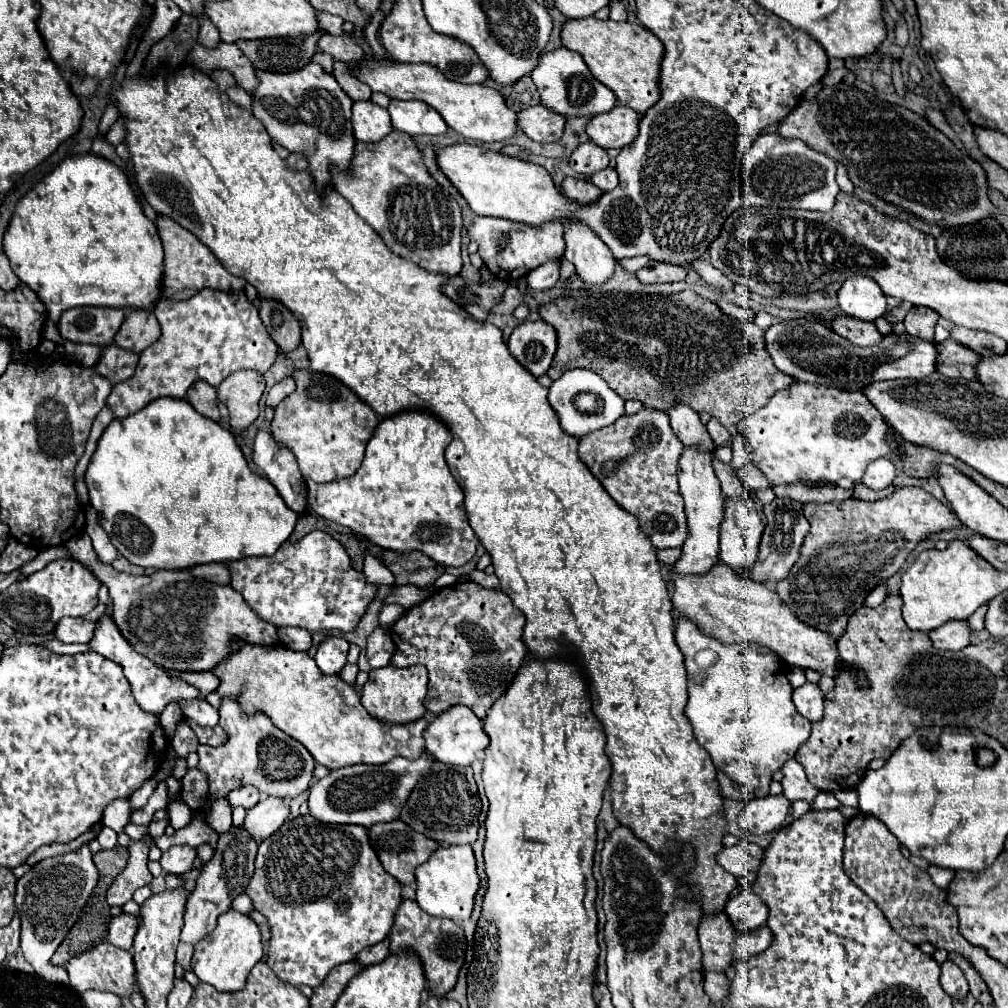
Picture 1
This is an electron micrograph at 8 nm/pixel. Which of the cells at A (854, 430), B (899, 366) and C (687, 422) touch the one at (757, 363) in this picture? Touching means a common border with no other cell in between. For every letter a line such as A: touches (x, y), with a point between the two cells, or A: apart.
A: touches (764, 405)
B: touches (772, 361)
C: touches (685, 403)

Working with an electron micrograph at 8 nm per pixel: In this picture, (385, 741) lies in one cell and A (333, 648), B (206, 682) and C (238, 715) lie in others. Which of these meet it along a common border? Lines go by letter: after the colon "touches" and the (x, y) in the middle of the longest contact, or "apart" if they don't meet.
A: touches (322, 671)
B: touches (216, 678)
C: touches (274, 726)

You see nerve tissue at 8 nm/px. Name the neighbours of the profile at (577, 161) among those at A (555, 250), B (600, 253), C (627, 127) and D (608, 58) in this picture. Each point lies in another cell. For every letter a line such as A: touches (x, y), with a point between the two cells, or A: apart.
A: apart
B: apart
C: touches (598, 144)
D: apart

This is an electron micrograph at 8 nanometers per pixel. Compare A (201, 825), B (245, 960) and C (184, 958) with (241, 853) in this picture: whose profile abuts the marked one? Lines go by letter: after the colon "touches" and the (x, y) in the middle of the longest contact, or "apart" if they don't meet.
A: touches (218, 840)
B: touches (214, 927)
C: touches (187, 943)

